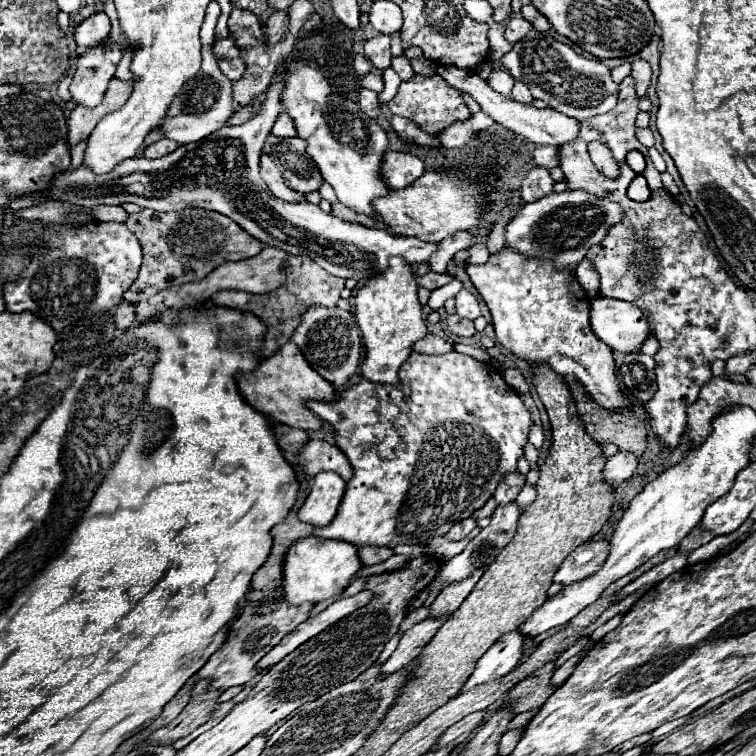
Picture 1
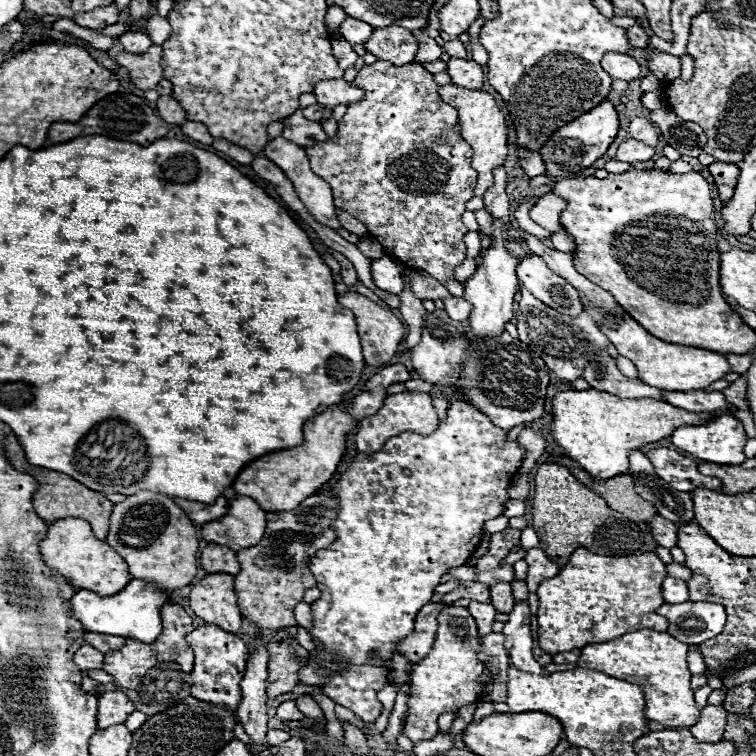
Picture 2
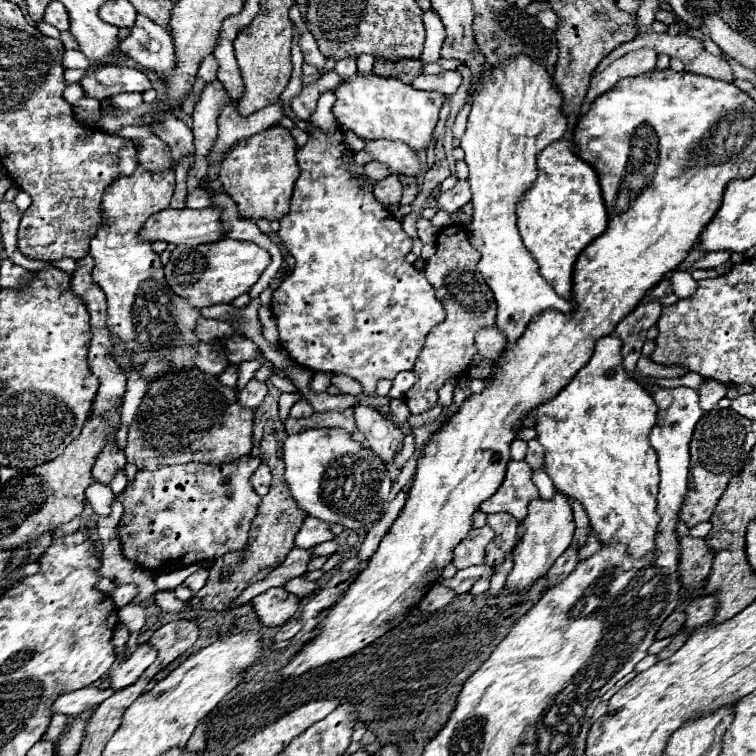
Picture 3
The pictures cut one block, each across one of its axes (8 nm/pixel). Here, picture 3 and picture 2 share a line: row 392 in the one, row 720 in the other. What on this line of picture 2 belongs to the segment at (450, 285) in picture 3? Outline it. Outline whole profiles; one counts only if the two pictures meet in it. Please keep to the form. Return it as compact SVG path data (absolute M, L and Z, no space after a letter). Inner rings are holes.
M446 606L438 616L438 632L432 650L424 660L414 662L408 682L408 718L404 732L412 742L428 740L438 732L438 716L458 712L470 702L478 702L480 690L476 678L482 674L484 664L476 660L480 650L480 636L476 622L464 606Z

